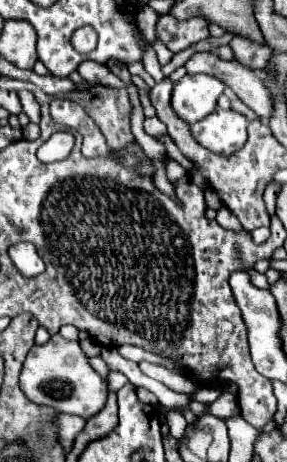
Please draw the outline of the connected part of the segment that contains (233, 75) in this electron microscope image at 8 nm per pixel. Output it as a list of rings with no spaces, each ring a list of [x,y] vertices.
[[[196,53],[186,63],[186,69],[190,75],[206,73],[216,79],[220,79],[224,85],[228,85],[244,105],[248,105],[262,121],[270,117],[270,97],[264,89],[264,81],[250,73],[250,69],[242,69],[236,61],[224,61],[216,57],[214,53]]]

